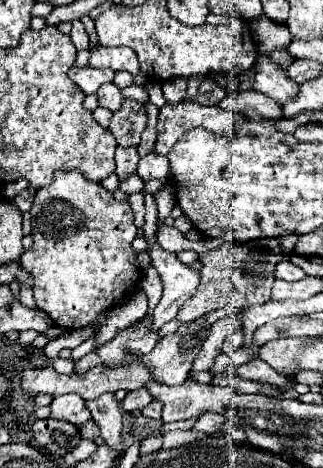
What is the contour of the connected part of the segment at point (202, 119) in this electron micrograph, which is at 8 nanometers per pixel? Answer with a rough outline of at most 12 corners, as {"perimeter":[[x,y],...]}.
{"perimeter":[[183,100],[157,116],[153,152],[167,156],[191,128],[231,136],[233,116]]}

